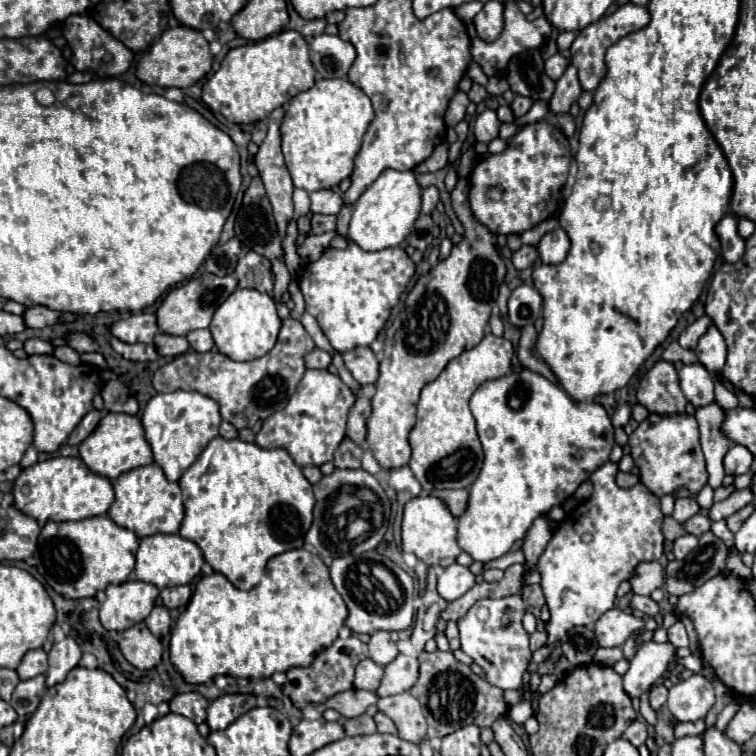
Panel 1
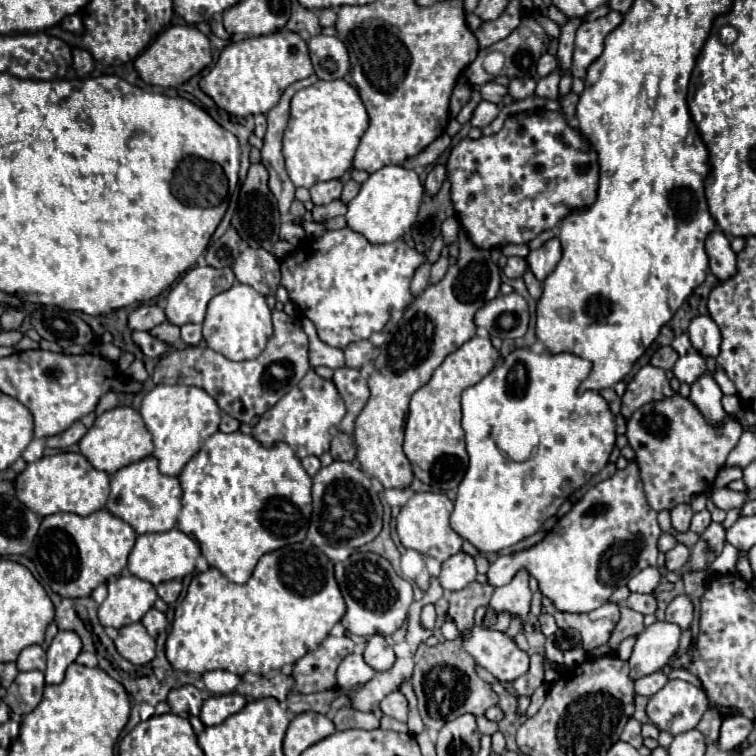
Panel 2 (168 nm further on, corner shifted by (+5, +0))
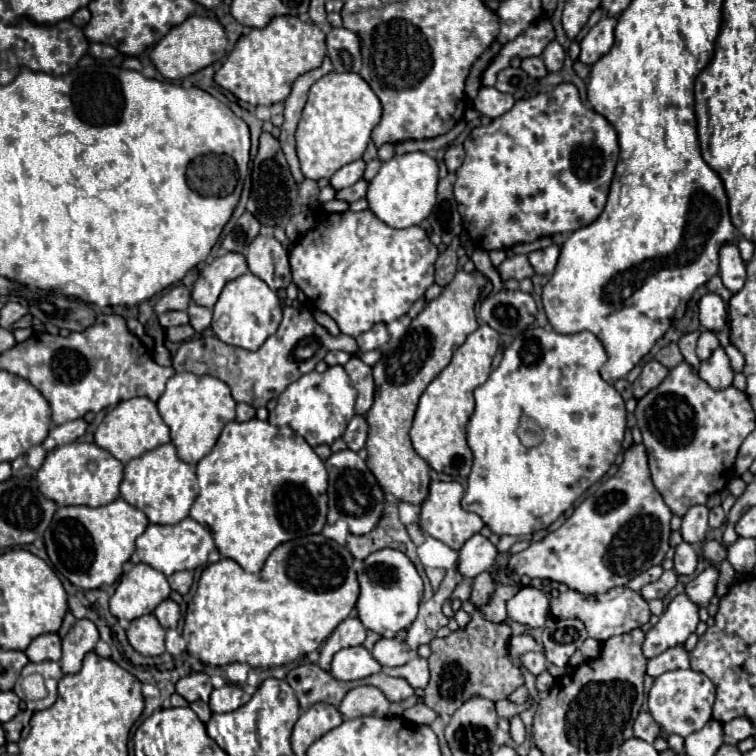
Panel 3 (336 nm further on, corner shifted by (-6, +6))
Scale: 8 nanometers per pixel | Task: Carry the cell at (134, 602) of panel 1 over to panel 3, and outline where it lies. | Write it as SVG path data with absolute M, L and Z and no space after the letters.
M136 563L122 575L116 593L110 597L110 613L118 619L136 619L152 613L156 605L170 595L170 585L164 573L146 563Z

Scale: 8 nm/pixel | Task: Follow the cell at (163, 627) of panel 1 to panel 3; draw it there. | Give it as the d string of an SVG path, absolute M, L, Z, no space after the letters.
M164 599L164 601L156 607L154 615L156 615L156 619L160 621L160 625L162 625L164 629L176 629L178 619L180 619L180 607L178 607L178 603L174 603L172 599Z

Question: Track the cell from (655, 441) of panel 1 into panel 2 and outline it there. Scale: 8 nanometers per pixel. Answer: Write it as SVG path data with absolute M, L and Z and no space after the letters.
M681 395L639 407L627 421L627 439L635 451L649 505L655 511L673 509L679 503L689 503L697 493L711 491L717 471L725 465L725 459L737 445L741 433L743 429L735 419L729 419L721 431L709 427L693 403Z

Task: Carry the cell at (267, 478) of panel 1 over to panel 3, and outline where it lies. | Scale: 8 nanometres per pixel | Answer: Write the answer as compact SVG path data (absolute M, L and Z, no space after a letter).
M256 417L244 423L226 423L214 449L196 465L196 475L200 491L190 509L190 517L212 531L214 543L222 557L234 559L248 573L258 573L276 545L282 545L294 537L320 533L326 525L328 473L324 461L304 441L304 437L286 425L276 427Z

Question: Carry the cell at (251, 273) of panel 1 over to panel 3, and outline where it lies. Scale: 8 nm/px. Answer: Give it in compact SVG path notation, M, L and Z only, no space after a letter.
M258 235L246 251L250 271L260 277L270 289L286 289L292 283L288 253L274 237Z

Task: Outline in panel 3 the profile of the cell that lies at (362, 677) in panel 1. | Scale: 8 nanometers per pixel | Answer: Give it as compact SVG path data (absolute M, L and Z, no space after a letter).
M362 645L340 649L330 663L330 675L340 681L358 681L380 671L380 663Z

